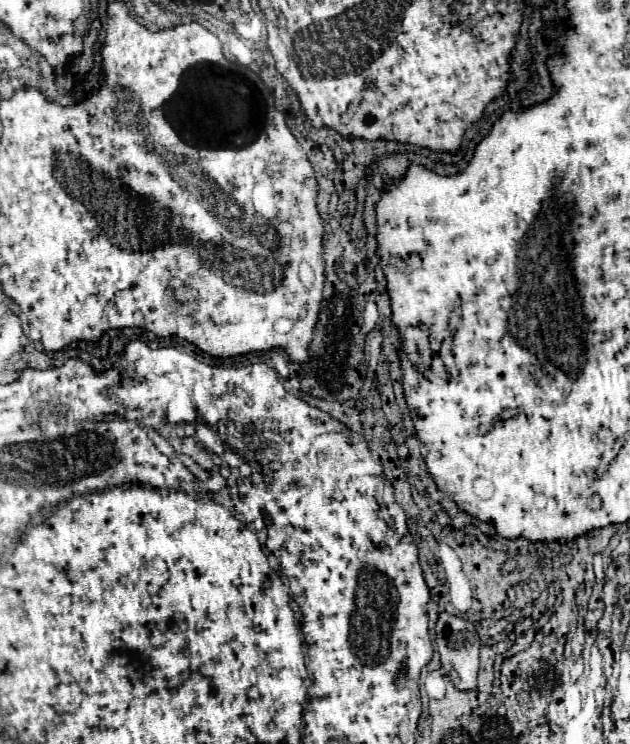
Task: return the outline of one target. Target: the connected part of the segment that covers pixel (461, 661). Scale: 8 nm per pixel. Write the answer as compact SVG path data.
M442 612L436 620L436 648L446 676L460 690L476 688L480 636L472 622L462 616Z

